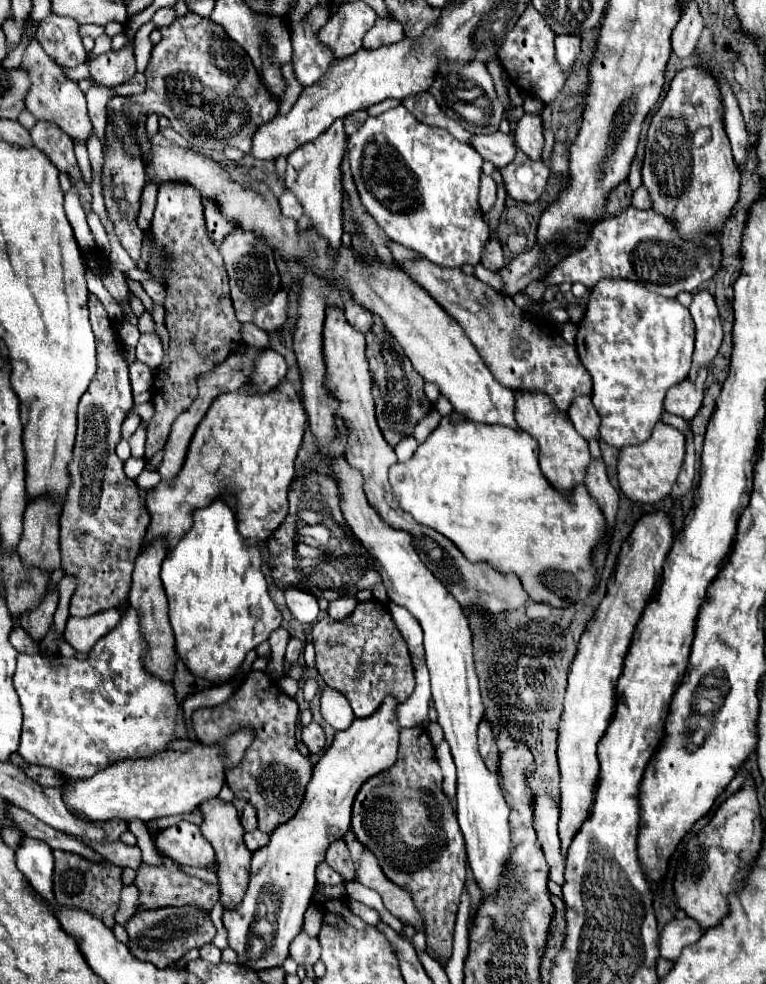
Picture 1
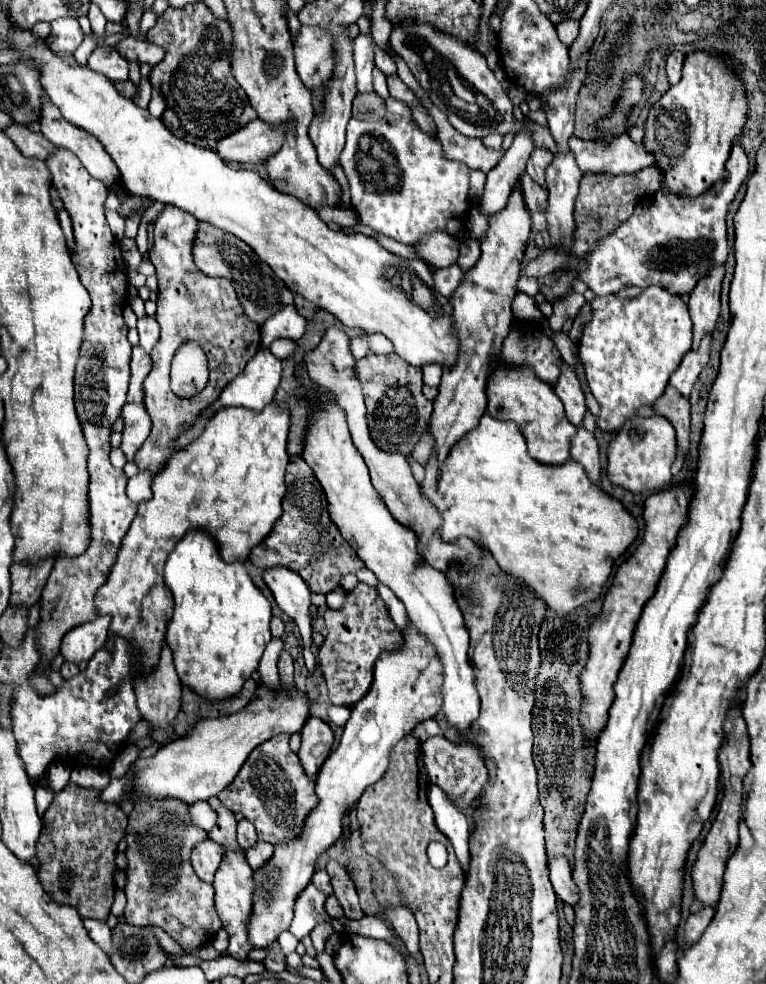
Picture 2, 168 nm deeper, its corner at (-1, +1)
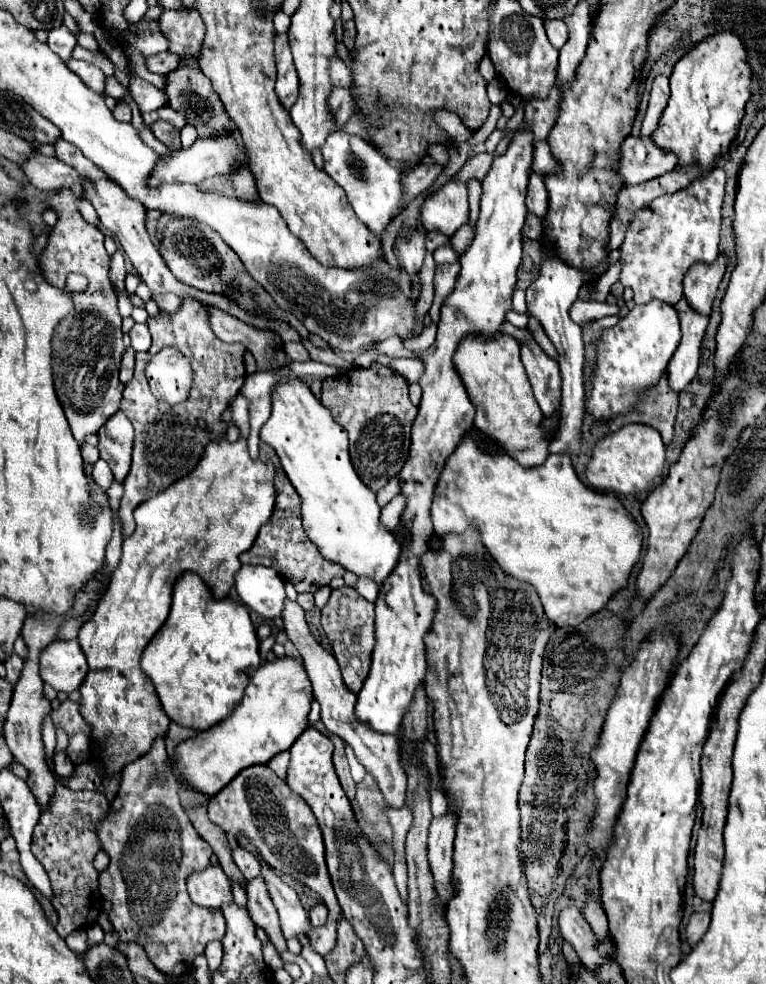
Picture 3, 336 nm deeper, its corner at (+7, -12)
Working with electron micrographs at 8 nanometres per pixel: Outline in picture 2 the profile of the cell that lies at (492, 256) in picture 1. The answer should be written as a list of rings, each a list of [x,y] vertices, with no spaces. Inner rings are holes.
[[[467,240],[467,242],[463,242],[461,248],[459,248],[459,258],[457,258],[459,268],[469,270],[479,260],[479,254],[481,254],[479,240]]]

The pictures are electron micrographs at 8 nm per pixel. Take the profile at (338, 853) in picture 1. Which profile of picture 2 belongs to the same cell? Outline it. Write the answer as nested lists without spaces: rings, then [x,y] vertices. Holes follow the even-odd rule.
[[[331,860],[327,864],[327,872],[331,876],[331,884],[333,884],[333,894],[335,898],[339,900],[343,912],[347,918],[353,918],[353,920],[361,920],[365,914],[359,906],[359,898],[357,898],[357,890],[351,882],[351,878],[347,876],[347,872],[335,862]]]

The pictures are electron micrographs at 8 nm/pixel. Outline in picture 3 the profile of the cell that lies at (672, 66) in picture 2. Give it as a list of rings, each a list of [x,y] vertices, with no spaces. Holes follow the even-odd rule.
[[[657,75],[653,81],[653,89],[651,89],[651,97],[649,97],[649,107],[647,107],[647,115],[643,119],[643,127],[641,127],[641,137],[649,137],[655,127],[657,121],[665,109],[669,101],[669,77],[667,75]]]

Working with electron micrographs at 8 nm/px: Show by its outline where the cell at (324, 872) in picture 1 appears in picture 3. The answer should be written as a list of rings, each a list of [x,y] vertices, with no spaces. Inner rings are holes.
[[[315,903],[315,905],[309,909],[309,919],[311,919],[313,927],[323,925],[323,923],[327,921],[327,915],[329,915],[329,911],[327,911],[327,907],[325,907],[323,903]]]

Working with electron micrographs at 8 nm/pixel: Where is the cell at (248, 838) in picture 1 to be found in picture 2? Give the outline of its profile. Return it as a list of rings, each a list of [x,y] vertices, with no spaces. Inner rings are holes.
[[[257,842],[255,848],[247,850],[247,852],[245,852],[245,858],[247,858],[251,870],[255,872],[255,870],[259,870],[261,866],[265,866],[265,862],[271,860],[273,850],[275,850],[275,848],[273,848],[271,844],[267,844],[267,842]]]

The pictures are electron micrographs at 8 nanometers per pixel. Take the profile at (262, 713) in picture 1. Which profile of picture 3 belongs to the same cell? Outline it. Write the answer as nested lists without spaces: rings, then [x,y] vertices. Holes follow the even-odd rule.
[[[253,765],[243,769],[227,787],[213,795],[207,807],[209,819],[227,835],[247,837],[255,845],[257,853],[265,859],[265,863],[269,863],[273,869],[289,873],[291,877],[309,885],[321,895],[325,907],[329,909],[329,920],[323,926],[317,927],[313,935],[309,935],[309,941],[311,947],[321,957],[325,957],[335,947],[335,927],[341,915],[341,907],[337,903],[331,877],[327,873],[321,829],[307,803],[303,803],[299,795],[289,791],[285,779],[279,779],[275,771],[271,771],[267,765]]]

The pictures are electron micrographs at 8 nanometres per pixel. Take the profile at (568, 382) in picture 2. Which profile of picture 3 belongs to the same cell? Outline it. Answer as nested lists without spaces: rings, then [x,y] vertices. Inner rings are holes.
[[[521,343],[521,361],[527,369],[535,399],[545,417],[555,417],[561,407],[561,373],[559,365],[545,355],[545,351],[535,343]]]

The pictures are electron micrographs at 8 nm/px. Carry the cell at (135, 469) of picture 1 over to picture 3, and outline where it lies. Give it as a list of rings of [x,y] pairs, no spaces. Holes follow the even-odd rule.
[[[113,481],[113,485],[109,487],[107,491],[109,499],[111,499],[111,509],[117,511],[119,509],[119,501],[121,501],[121,495],[123,495],[123,485],[119,481]]]

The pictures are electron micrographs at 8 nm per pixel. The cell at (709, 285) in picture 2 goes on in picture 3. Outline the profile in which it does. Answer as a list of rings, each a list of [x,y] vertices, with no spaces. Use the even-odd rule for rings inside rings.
[[[719,255],[715,263],[705,265],[705,263],[695,263],[685,279],[683,279],[683,287],[685,287],[685,299],[689,303],[689,307],[693,307],[693,311],[697,311],[699,315],[711,315],[711,303],[715,299],[717,287],[725,275],[725,267],[727,267],[727,259],[725,255]]]

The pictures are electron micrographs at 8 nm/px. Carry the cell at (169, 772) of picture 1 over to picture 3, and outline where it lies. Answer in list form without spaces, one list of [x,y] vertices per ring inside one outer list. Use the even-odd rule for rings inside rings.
[[[283,657],[275,663],[263,663],[263,667],[253,671],[245,697],[231,717],[177,745],[175,753],[167,759],[169,773],[181,785],[205,797],[219,793],[241,769],[267,763],[273,755],[287,751],[295,743],[307,727],[311,697],[311,681],[297,659]]]

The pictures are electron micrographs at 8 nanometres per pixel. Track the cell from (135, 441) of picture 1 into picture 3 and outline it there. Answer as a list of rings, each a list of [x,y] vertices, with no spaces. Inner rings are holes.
[[[117,411],[99,431],[99,451],[101,459],[105,459],[115,475],[117,481],[123,481],[131,469],[131,451],[133,451],[133,437],[135,429],[131,421]]]

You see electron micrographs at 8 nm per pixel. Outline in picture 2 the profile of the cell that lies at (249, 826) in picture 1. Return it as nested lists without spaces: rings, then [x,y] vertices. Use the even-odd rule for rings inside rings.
[[[245,818],[237,824],[237,842],[243,850],[249,850],[257,844],[257,834],[255,834],[255,828],[251,826],[251,822],[247,822]]]

